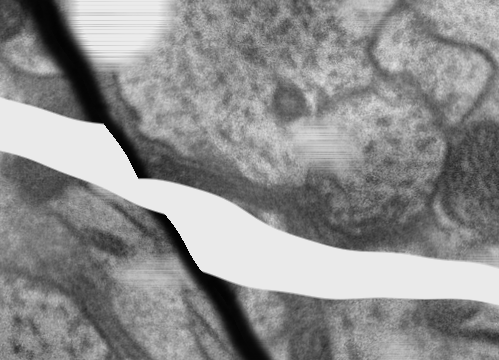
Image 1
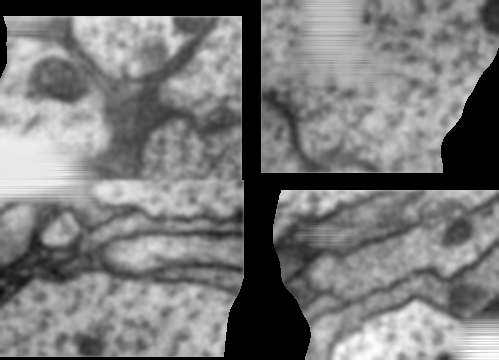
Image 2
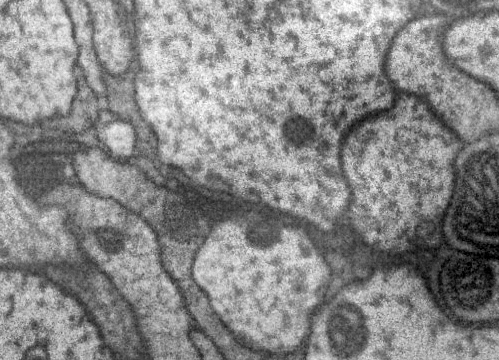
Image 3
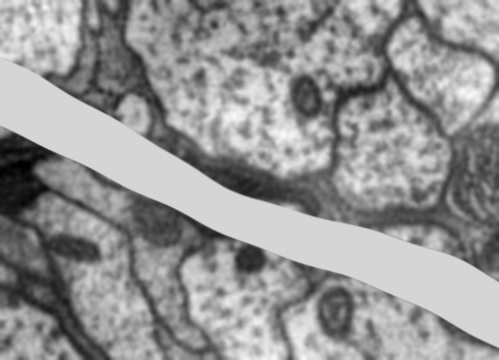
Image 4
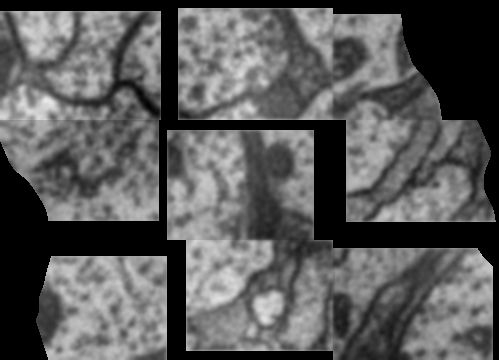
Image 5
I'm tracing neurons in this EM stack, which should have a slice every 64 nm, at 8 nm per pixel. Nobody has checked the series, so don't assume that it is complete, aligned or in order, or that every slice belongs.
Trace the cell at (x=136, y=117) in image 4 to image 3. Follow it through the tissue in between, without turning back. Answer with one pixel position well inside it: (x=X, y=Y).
(x=119, y=137)

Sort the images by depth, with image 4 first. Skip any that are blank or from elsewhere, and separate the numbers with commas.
4, 1, 5, 3, 2

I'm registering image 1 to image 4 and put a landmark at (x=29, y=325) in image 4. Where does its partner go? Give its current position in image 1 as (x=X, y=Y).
(x=51, y=304)

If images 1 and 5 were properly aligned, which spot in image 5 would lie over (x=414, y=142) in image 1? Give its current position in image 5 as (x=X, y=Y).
(x=190, y=35)

